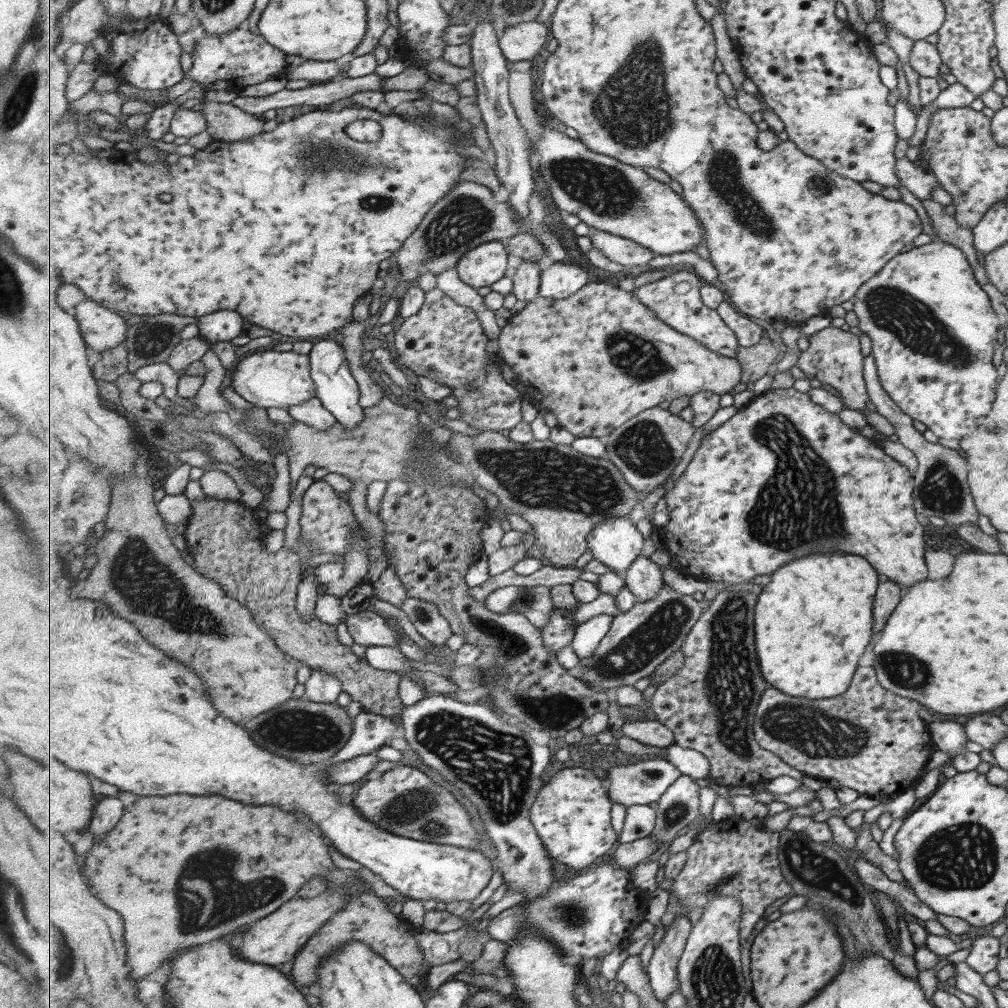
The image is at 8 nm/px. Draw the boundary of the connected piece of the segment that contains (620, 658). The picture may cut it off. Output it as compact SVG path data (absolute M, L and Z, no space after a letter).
M664 584L655 600L639 601L631 610L620 612L614 617L612 628L605 639L601 641L598 649L590 657L580 659L583 672L578 678L586 682L590 688L603 691L637 684L641 678L656 672L658 666L673 655L673 652L680 650L685 639L688 638L700 616L704 613L703 607L704 604L695 600L693 596L676 592Z

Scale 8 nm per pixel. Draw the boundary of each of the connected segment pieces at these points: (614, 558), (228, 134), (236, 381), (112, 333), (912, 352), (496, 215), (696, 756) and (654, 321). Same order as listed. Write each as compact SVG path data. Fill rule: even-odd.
M621 516L598 524L588 539L594 558L625 575L645 548L645 537L634 523Z
M203 101L202 110L208 122L208 133L213 140L239 142L263 134L268 121L242 109L237 102Z
M268 347L243 358L232 376L232 388L245 400L259 408L285 408L303 404L317 397L315 382L311 376L311 360L308 355L297 352L275 352Z
M87 299L80 302L76 314L82 335L90 348L102 354L126 342L129 326L116 310L108 309L98 301Z
M932 240L921 246L910 246L890 258L870 279L867 279L858 288L857 294L852 298L851 308L858 320L857 328L870 338L870 356L874 360L879 385L890 400L900 408L900 412L925 425L927 430L938 438L961 440L963 437L973 436L979 426L984 425L985 416L989 413L991 403L995 400L999 370L993 367L992 355L993 346L995 346L995 342L999 340L999 334L1001 334L1001 332L997 332L999 319L993 312L985 291L977 284L974 277L975 274L968 265L965 255L958 248L946 242L936 240L933 242Z
M470 181L460 182L445 198L441 199L427 214L419 228L406 240L398 251L397 260L400 268L400 281L413 283L426 272L434 272L438 277L442 272L458 266L458 262L474 248L481 244L513 238L521 232L529 233L545 248L545 255L555 263L563 262L567 258L567 250L559 241L560 237L554 233L549 225L541 223L538 229L535 225L523 223L516 212L505 202L497 202L495 193L483 184ZM536 231L543 232L538 239Z
M677 744L667 748L668 757L682 774L688 774L693 778L709 778L712 771L710 760L702 753L693 749L688 749Z
M592 279L581 291L577 291L573 296L565 299L547 298L541 295L533 302L530 302L521 312L512 315L506 325L502 328L499 341L498 361L503 362L513 370L515 378L526 391L531 394L531 401L538 409L550 411L559 419L559 426L566 429L575 438L595 436L608 438L613 432L630 422L635 416L642 415L643 411L649 410L667 401L675 401L683 396L697 395L703 392L713 392L721 398L725 394L730 394L731 389L742 382L742 365L736 360L718 353L711 352L704 344L695 340L692 336L680 333L671 325L661 320L653 310L638 299L633 291L625 292L617 285L604 282L603 280Z

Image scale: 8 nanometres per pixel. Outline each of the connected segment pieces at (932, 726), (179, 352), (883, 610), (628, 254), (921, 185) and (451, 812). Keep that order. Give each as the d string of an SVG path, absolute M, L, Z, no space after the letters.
M953 721L930 722L927 724L931 742L940 752L950 756L942 762L942 766L952 766L952 760L964 751L964 744L968 742L962 724Z
M200 334L183 339L175 348L168 364L173 367L177 375L183 377L185 369L193 365L193 363L201 361L207 352L210 352L211 342Z
M878 575L878 578L879 581L872 606L873 636L877 636L881 632L883 624L897 606L901 592L903 592L900 586L894 583L894 580L887 580L883 575Z
M594 230L590 238L593 245L600 248L611 260L625 266L635 264L644 269L657 255L646 246L615 233Z
M906 157L895 159L894 173L900 183L921 200L929 198L931 188L938 186L933 174L930 174L922 164L914 167Z
M400 764L392 771L383 773L376 779L362 784L351 799L367 820L374 821L379 828L403 837L414 837L414 840L427 843L447 844L459 848L475 850L480 840L477 830L471 824L469 812L461 802L443 786L433 782L421 769L407 764Z

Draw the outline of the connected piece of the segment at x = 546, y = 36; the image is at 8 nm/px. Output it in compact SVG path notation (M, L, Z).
M530 21L507 27L500 47L509 61L533 60L549 42L551 30L541 22Z

